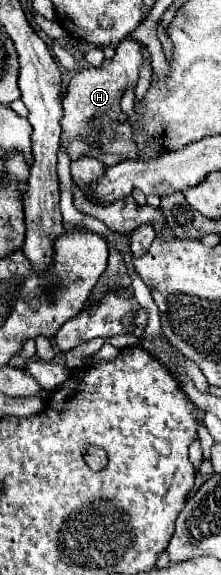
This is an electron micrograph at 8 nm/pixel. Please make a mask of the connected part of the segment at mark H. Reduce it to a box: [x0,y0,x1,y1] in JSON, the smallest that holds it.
[60,39,142,167]

